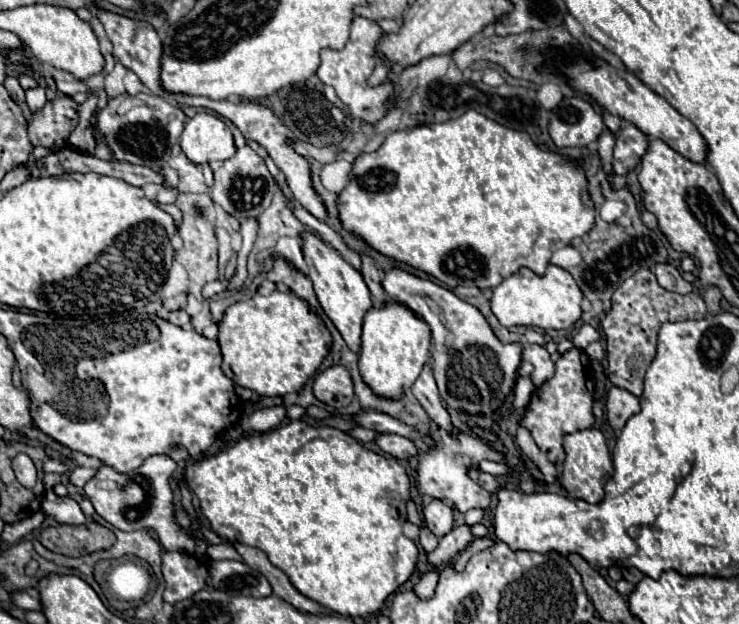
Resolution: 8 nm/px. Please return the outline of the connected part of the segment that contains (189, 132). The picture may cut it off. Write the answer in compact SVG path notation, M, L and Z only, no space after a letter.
M205 111L187 121L179 143L183 153L197 165L225 161L235 155L231 129L217 115Z

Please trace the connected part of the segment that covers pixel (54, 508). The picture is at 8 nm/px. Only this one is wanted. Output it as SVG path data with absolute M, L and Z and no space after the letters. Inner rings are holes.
M53 491L45 493L41 509L65 525L85 525L85 515L71 497L57 497Z

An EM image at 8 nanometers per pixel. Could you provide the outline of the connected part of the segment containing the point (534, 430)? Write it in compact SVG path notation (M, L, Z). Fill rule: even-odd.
M573 347L567 353L563 353L559 357L559 361L555 363L555 375L533 391L525 415L521 419L517 419L517 423L531 433L537 447L555 465L561 465L565 461L563 437L567 433L589 429L595 421L593 411L591 411L591 407L593 407L593 381L591 381L587 369L589 369L589 359L583 349Z

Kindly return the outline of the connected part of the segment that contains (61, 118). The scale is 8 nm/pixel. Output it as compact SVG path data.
M65 95L65 97L59 97L59 99L47 101L43 111L33 115L33 121L29 123L29 139L31 139L33 145L43 145L43 147L49 147L49 149L53 149L55 145L61 147L75 125L77 125L77 103L71 97Z

